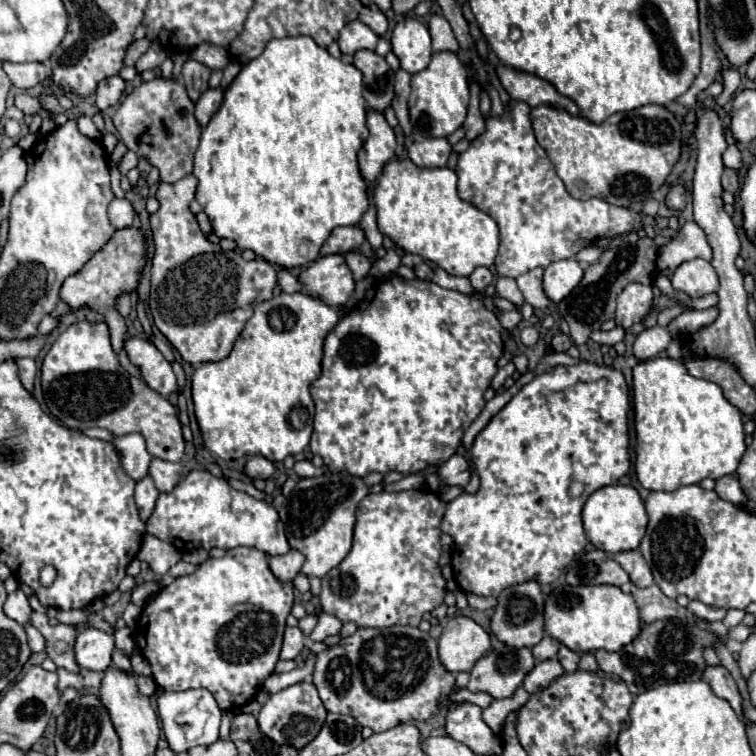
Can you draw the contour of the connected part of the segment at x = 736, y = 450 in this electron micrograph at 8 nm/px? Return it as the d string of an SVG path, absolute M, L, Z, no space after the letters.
M654 357L640 361L634 367L632 381L634 429L636 429L636 475L644 489L650 491L676 491L682 485L694 485L702 479L720 479L732 475L746 451L742 413L726 401L722 389L706 379L696 379L688 373L684 363L670 357Z

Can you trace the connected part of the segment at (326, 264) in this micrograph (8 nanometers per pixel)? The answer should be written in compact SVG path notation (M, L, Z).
M326 255L316 259L300 273L304 293L322 297L330 307L344 305L354 293L354 277L344 255Z

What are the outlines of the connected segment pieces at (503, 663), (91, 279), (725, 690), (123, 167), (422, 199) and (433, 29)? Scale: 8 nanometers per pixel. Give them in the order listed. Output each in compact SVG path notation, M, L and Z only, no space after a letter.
M506 649L506 651L488 651L470 671L468 691L486 691L494 699L512 697L514 691L522 685L524 677L536 665L530 649Z
M126 227L120 229L112 235L112 239L102 247L102 251L98 251L78 273L70 275L60 289L60 299L64 303L68 303L72 309L78 307L90 307L96 309L104 315L106 325L110 327L110 335L112 335L112 347L116 351L116 355L120 355L122 347L124 347L124 335L126 335L126 323L124 317L116 311L114 301L122 291L136 291L138 287L138 279L144 267L144 251L146 251L146 239L142 235L142 231L134 229L134 227Z
M720 665L720 667L706 667L704 679L706 679L708 685L712 687L712 691L714 691L718 697L726 699L726 701L732 705L732 709L736 711L736 715L738 715L742 721L746 721L746 719L744 719L744 713L742 713L742 697L740 697L740 691L738 691L732 675L728 673L728 669L724 669L722 665Z
M128 151L124 157L122 157L122 161L120 161L120 173L128 173L130 169L134 169L138 165L138 153L134 153L134 151Z
M410 159L390 161L378 177L374 205L378 209L378 229L398 247L436 263L450 275L470 277L476 267L494 265L498 225L490 215L458 197L456 179L456 173L446 167L428 171L416 167Z
M432 15L430 23L428 23L428 29L430 29L430 35L432 35L433 52L452 51L452 53L456 53L460 49L458 41L452 33L452 27L444 17Z

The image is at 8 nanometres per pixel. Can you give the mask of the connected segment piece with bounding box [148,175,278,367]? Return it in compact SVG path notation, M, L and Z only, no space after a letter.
M186 175L176 183L160 183L156 199L160 209L150 215L154 233L154 257L152 257L152 287L150 287L150 311L156 327L178 349L182 359L190 365L202 365L206 361L222 361L234 347L234 341L242 333L246 321L254 313L254 307L266 299L272 299L272 289L278 283L278 271L264 259L244 261L236 251L222 251L220 245L210 243L190 211L190 201L196 191L196 177Z

